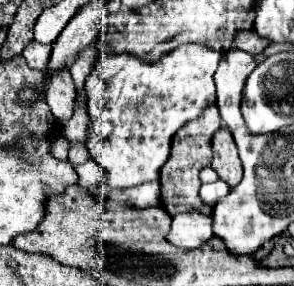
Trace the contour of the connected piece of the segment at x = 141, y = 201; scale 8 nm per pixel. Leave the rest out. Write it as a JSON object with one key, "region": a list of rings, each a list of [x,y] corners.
{"region":[[[154,180],[154,182],[138,184],[134,188],[110,189],[107,194],[107,200],[116,202],[130,201],[130,204],[136,206],[138,210],[156,206],[156,204],[160,204],[160,182]]]}

